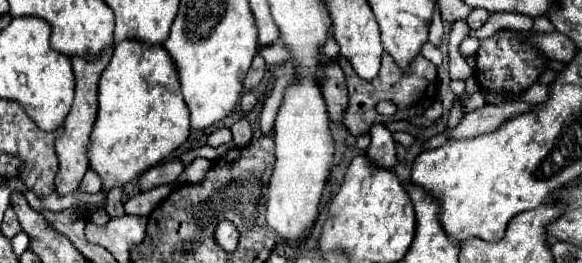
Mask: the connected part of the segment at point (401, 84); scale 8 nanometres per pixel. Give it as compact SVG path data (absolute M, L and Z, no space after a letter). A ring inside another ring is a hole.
M384 53L382 55L382 67L380 67L380 73L376 79L372 81L364 81L356 75L356 71L352 69L350 61L344 59L342 55L338 57L338 65L342 67L344 75L346 75L346 83L348 83L348 91L350 91L350 103L348 103L348 109L346 109L346 115L344 115L344 125L346 129L358 137L366 131L370 131L370 127L374 123L380 123L380 121L390 121L392 117L384 117L376 111L376 105L380 101L392 101L398 111L394 115L394 119L406 119L410 115L422 115L434 101L436 101L436 67L424 59L422 55L418 55L412 63L410 63L410 71L402 69L400 65L396 65L396 61L392 59L390 53Z

